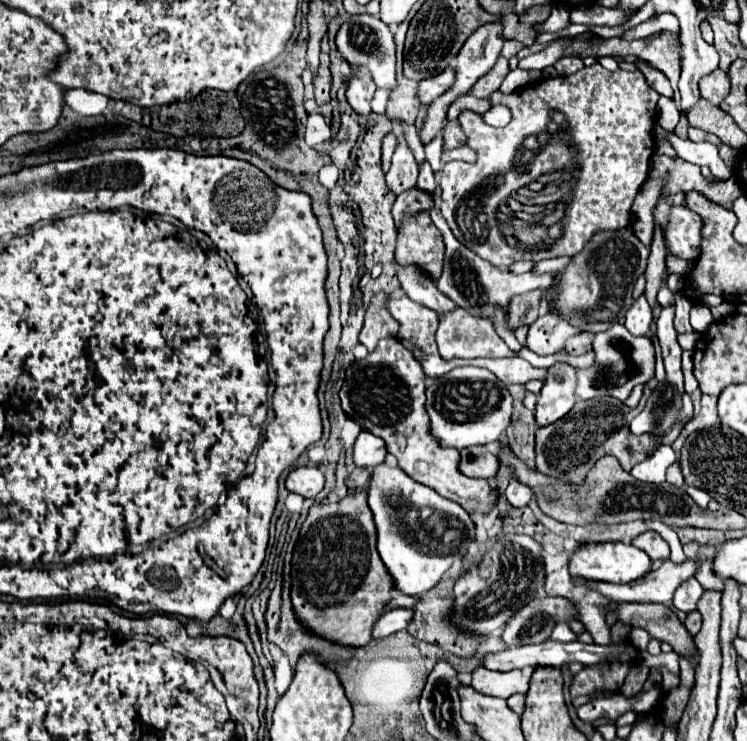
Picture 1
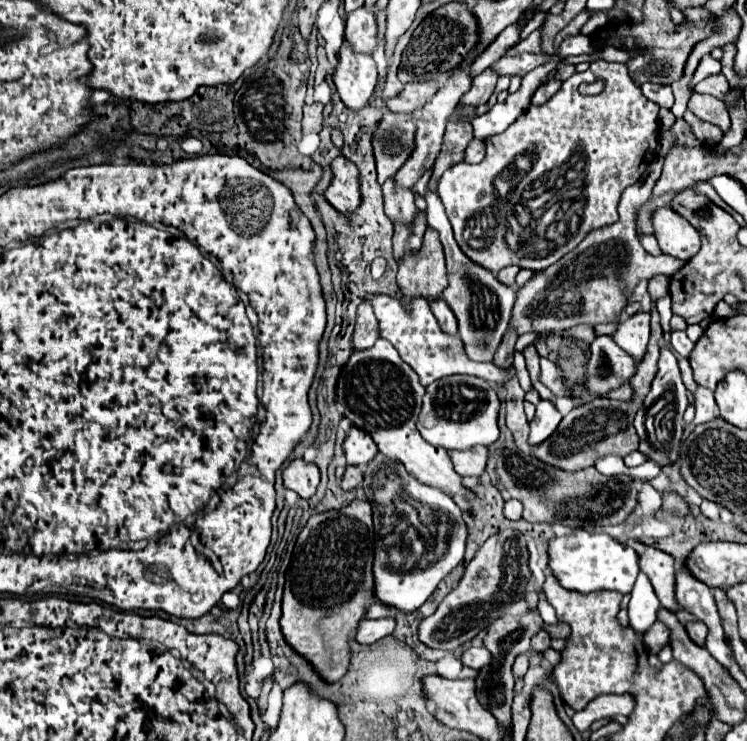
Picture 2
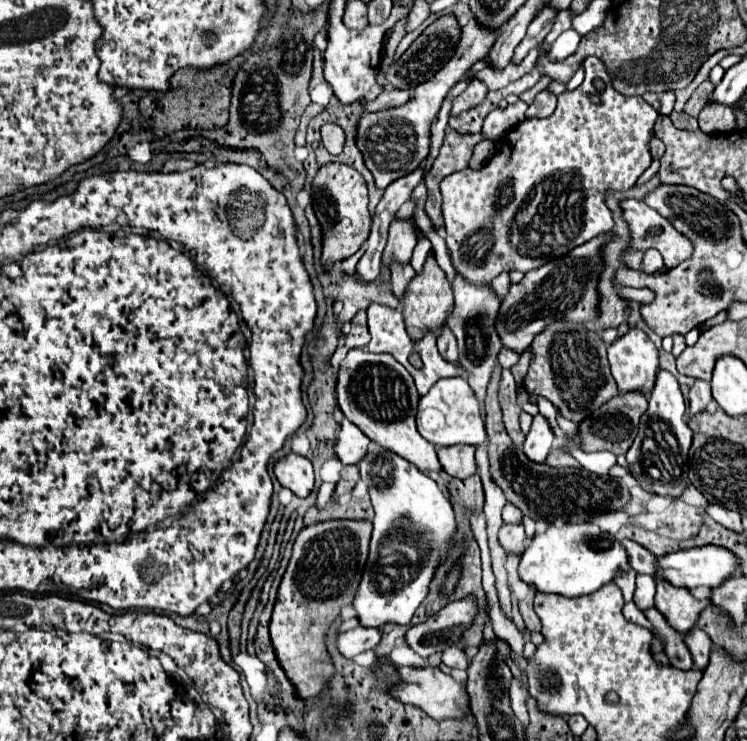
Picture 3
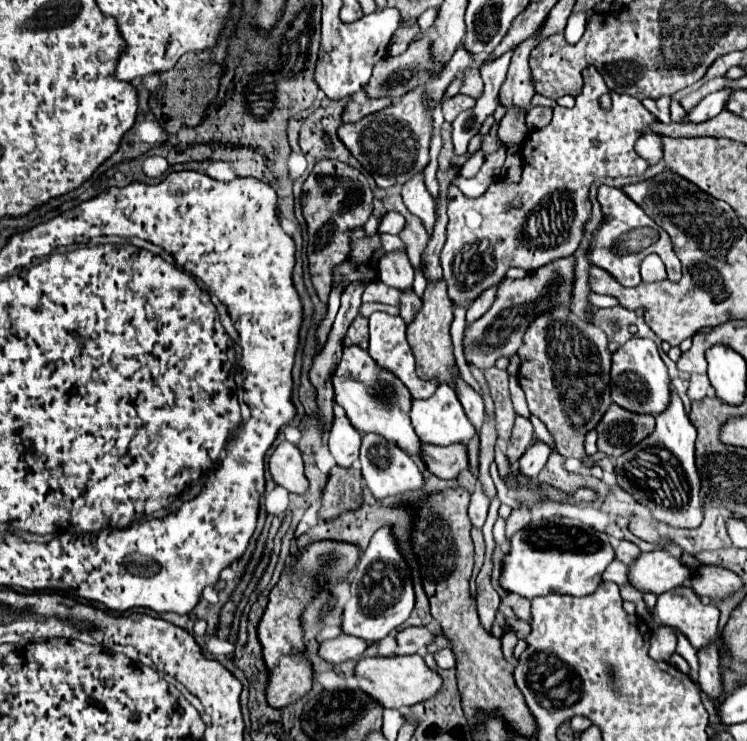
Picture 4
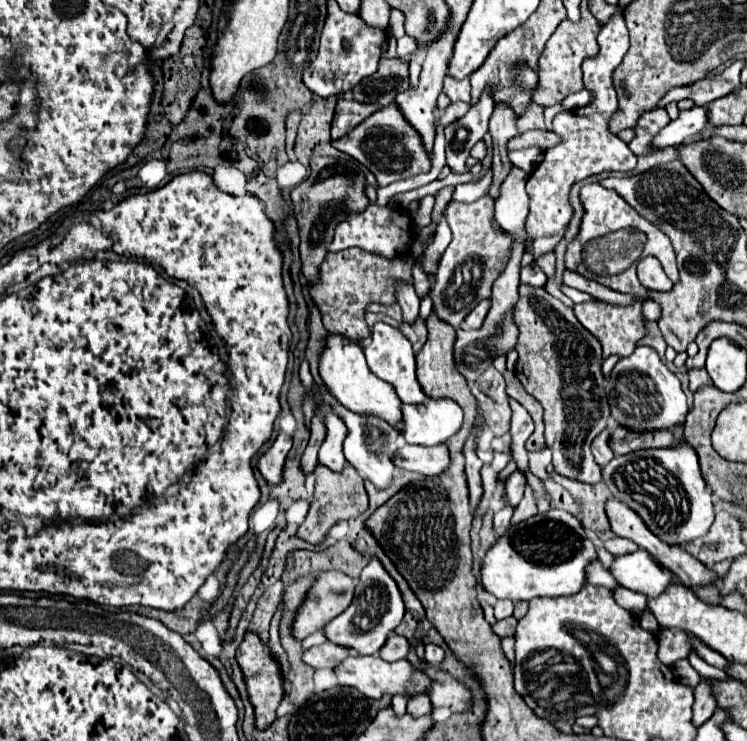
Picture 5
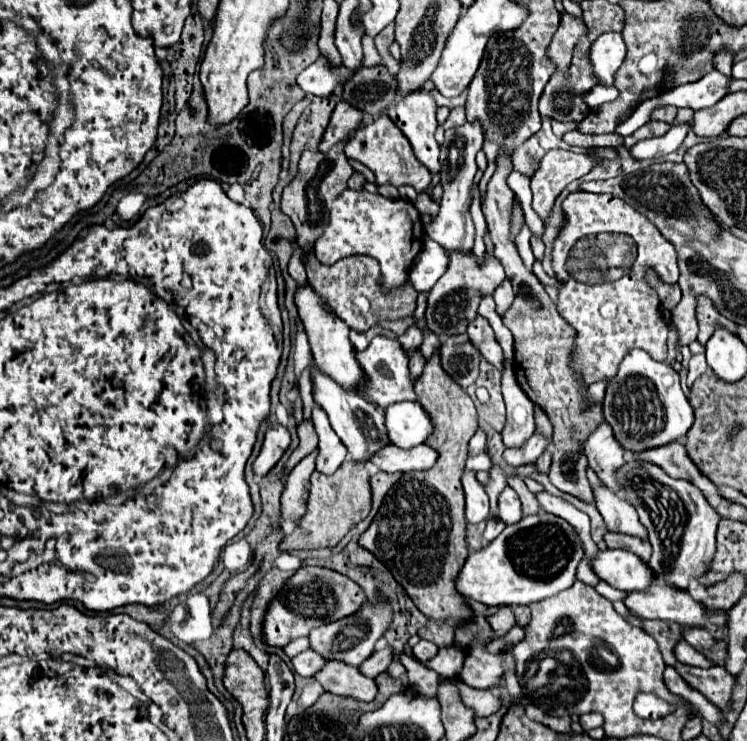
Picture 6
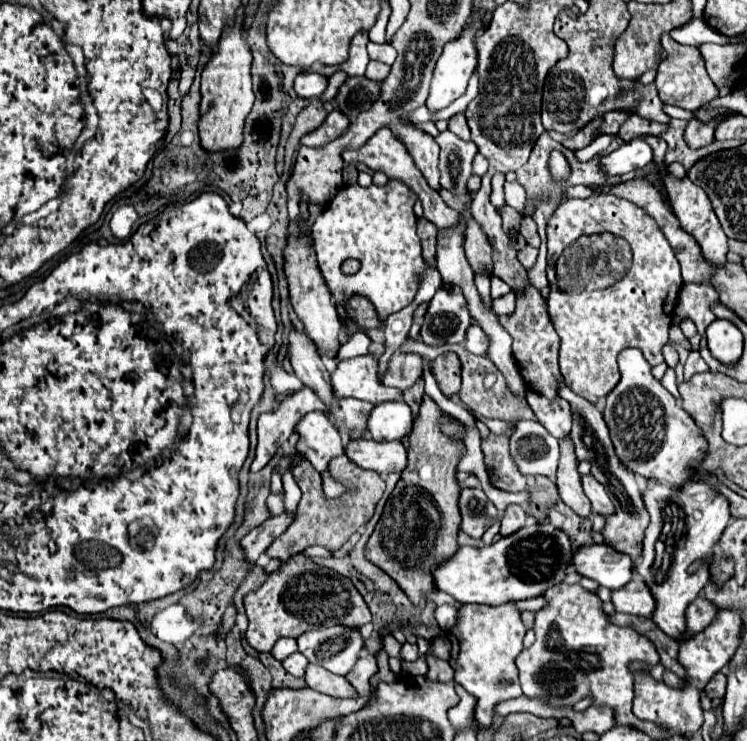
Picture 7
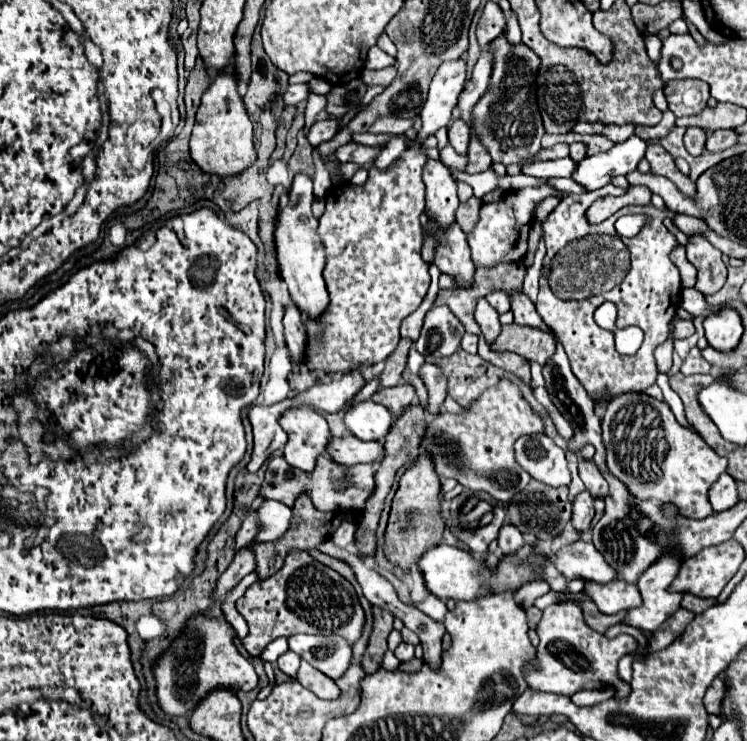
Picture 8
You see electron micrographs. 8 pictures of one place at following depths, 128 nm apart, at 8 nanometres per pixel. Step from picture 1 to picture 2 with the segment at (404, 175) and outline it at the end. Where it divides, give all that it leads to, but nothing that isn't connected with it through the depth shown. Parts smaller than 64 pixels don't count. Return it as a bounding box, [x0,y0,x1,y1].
[382,176,416,224]

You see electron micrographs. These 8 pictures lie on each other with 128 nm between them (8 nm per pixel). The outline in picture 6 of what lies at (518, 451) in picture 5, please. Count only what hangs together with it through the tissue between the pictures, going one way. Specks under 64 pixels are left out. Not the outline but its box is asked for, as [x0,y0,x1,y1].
[502,362,534,448]

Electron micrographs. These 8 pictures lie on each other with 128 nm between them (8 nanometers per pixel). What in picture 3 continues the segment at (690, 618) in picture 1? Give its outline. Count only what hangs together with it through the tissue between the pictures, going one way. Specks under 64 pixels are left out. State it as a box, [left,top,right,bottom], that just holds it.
[684,626,712,670]

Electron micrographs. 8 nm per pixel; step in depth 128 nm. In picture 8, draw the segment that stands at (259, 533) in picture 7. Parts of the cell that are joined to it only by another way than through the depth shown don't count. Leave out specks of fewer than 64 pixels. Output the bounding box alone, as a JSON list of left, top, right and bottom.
[212,542,256,598]

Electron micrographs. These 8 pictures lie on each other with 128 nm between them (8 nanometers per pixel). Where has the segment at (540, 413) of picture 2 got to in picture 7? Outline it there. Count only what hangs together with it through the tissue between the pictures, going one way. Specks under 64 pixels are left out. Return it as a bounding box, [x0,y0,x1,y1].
[500,504,526,536]

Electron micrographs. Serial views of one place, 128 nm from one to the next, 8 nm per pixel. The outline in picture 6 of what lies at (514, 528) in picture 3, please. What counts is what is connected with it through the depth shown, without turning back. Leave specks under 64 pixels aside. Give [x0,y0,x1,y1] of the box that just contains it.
[508,476,538,516]

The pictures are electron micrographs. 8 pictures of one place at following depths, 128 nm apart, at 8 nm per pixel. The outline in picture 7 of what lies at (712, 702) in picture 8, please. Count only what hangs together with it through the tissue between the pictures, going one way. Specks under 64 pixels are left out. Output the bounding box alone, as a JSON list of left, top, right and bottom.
[706,672,726,700]

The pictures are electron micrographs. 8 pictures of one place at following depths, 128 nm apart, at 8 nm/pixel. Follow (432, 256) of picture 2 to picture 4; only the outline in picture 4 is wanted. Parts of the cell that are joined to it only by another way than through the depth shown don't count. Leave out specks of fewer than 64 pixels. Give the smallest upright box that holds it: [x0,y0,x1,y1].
[406,280,454,382]

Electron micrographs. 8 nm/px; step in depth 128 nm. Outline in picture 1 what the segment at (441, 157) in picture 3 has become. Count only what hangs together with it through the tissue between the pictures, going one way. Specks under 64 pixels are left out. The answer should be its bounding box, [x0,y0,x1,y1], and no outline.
[444,120,466,150]

